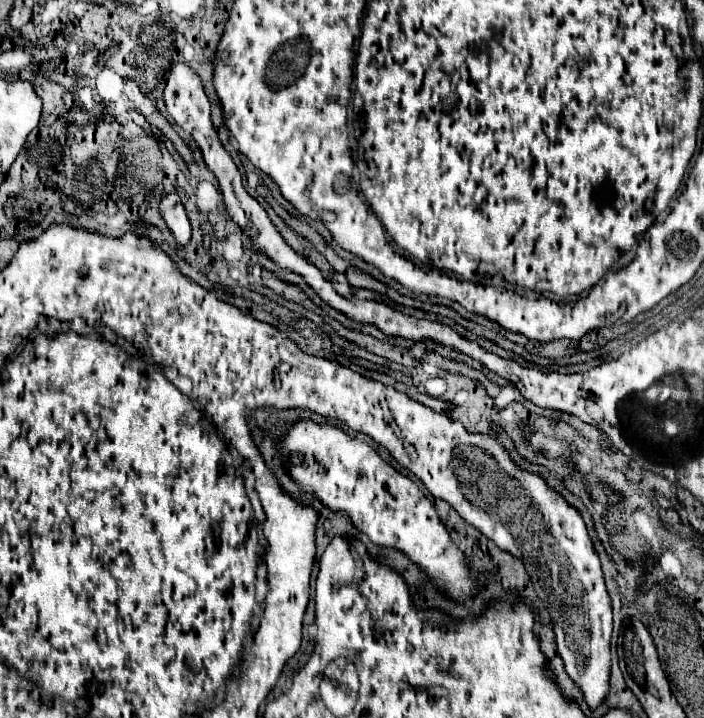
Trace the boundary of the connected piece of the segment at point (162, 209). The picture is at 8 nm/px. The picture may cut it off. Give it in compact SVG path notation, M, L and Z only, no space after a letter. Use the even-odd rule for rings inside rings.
M174 192L164 194L158 202L158 212L160 212L160 218L164 220L168 232L174 236L176 244L186 246L192 236L192 226L190 226L190 220L186 216L186 210L184 210L178 194L174 194Z

